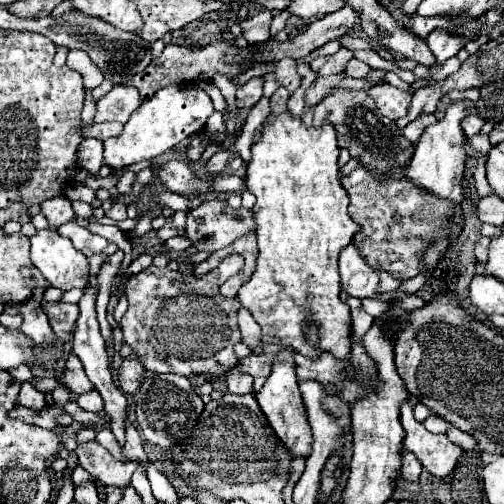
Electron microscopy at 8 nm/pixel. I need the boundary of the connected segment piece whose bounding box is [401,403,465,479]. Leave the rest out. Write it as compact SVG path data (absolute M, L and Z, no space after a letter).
M409 403L401 407L401 425L405 429L405 449L415 453L421 465L439 479L445 479L465 453L461 447L451 443L447 435L429 433L423 423L415 421L413 407Z

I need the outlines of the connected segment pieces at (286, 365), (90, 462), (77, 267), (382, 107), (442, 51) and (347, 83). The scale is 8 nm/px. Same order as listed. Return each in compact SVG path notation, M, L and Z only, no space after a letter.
M283 349L277 355L277 361L273 363L271 375L267 377L263 389L259 393L255 393L255 399L261 407L261 411L265 413L269 425L273 427L277 439L289 447L289 453L293 459L303 457L307 459L311 453L311 443L313 443L313 433L309 429L309 421L307 421L307 411L305 411L305 403L299 391L299 383L295 377L295 363L293 363L293 349Z
M95 439L85 441L75 449L79 457L79 465L95 479L101 481L103 485L117 485L129 483L133 471L137 469L139 463L121 463L117 461L103 445L99 445Z
M41 229L31 237L31 261L41 275L61 291L89 285L89 261L67 237Z
M377 85L377 87L373 87L369 91L369 95L377 103L377 109L385 117L389 117L393 121L405 117L407 115L407 109L411 105L411 93L401 91L397 87L391 87L391 85Z
M437 29L437 31L431 31L429 33L429 49L433 51L433 55L437 57L437 63L443 63L447 61L449 57L457 55L457 51L467 43L471 41L469 37L465 35L455 35L453 31L445 31L445 29Z
M343 73L319 77L305 91L305 107L315 107L319 101L323 101L335 89L365 89L365 87L373 87L373 83L369 83L367 79L353 79L353 77L347 77Z

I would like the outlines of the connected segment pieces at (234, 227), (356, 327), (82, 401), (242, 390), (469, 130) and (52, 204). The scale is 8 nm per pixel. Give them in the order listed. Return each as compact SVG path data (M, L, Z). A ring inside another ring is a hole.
M205 201L187 215L187 237L199 251L219 251L241 235L255 231L253 213L231 209L227 201Z
M341 293L341 299L351 307L353 337L363 337L363 335L369 331L369 327L371 327L371 323L373 323L375 319L373 319L367 311L361 309L361 301L359 301L359 299L355 299L355 297L347 295L347 293Z
M97 389L79 395L79 397L77 397L77 403L79 403L79 407L83 407L85 411L93 411L93 413L97 413L97 411L103 409L103 399L101 399L101 395L99 395Z
M233 367L227 375L227 387L229 387L229 393L235 393L235 395L253 393L253 377Z
M467 115L467 117L461 121L461 127L463 127L463 131L465 131L467 137L477 135L483 125L485 125L485 119L481 119L479 115Z
M65 195L47 199L45 203L41 203L41 213L49 219L49 225L53 225L53 227L59 227L59 225L75 219L71 199L67 199Z

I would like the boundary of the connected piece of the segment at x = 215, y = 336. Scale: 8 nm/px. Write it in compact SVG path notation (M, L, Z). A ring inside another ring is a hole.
M241 255L225 257L219 267L211 269L205 277L183 275L169 267L155 267L129 277L125 283L125 295L129 309L121 319L123 339L139 351L143 367L155 373L175 373L191 377L195 373L219 375L235 365L239 359L233 345L241 341L237 311L239 299L225 299L219 287L241 269ZM183 279L183 283L177 283Z

